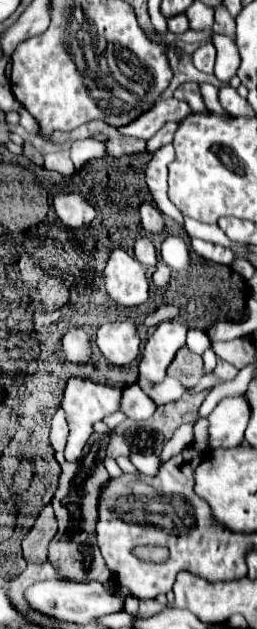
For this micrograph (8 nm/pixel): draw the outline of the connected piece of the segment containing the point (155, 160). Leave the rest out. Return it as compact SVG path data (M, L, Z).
M172 143L160 147L146 167L146 183L152 193L152 199L156 201L156 207L166 217L172 217L174 221L182 223L182 213L168 199L168 163L174 159L175 150Z

